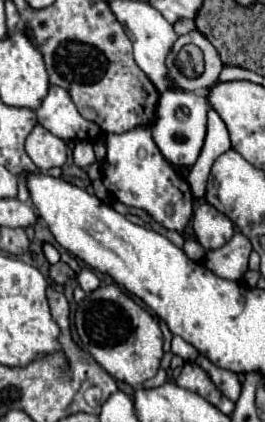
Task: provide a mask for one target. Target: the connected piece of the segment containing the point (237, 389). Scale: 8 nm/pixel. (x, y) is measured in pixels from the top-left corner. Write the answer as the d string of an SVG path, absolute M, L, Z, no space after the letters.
M203 354L195 360L201 368L205 368L205 372L209 374L209 378L213 380L213 384L219 388L219 392L221 394L225 394L229 400L237 400L239 398L239 394L241 394L241 380L239 380L239 376L235 374L235 372L229 372L229 370L225 370L225 368L219 368L219 366L215 366L209 358L205 358Z

